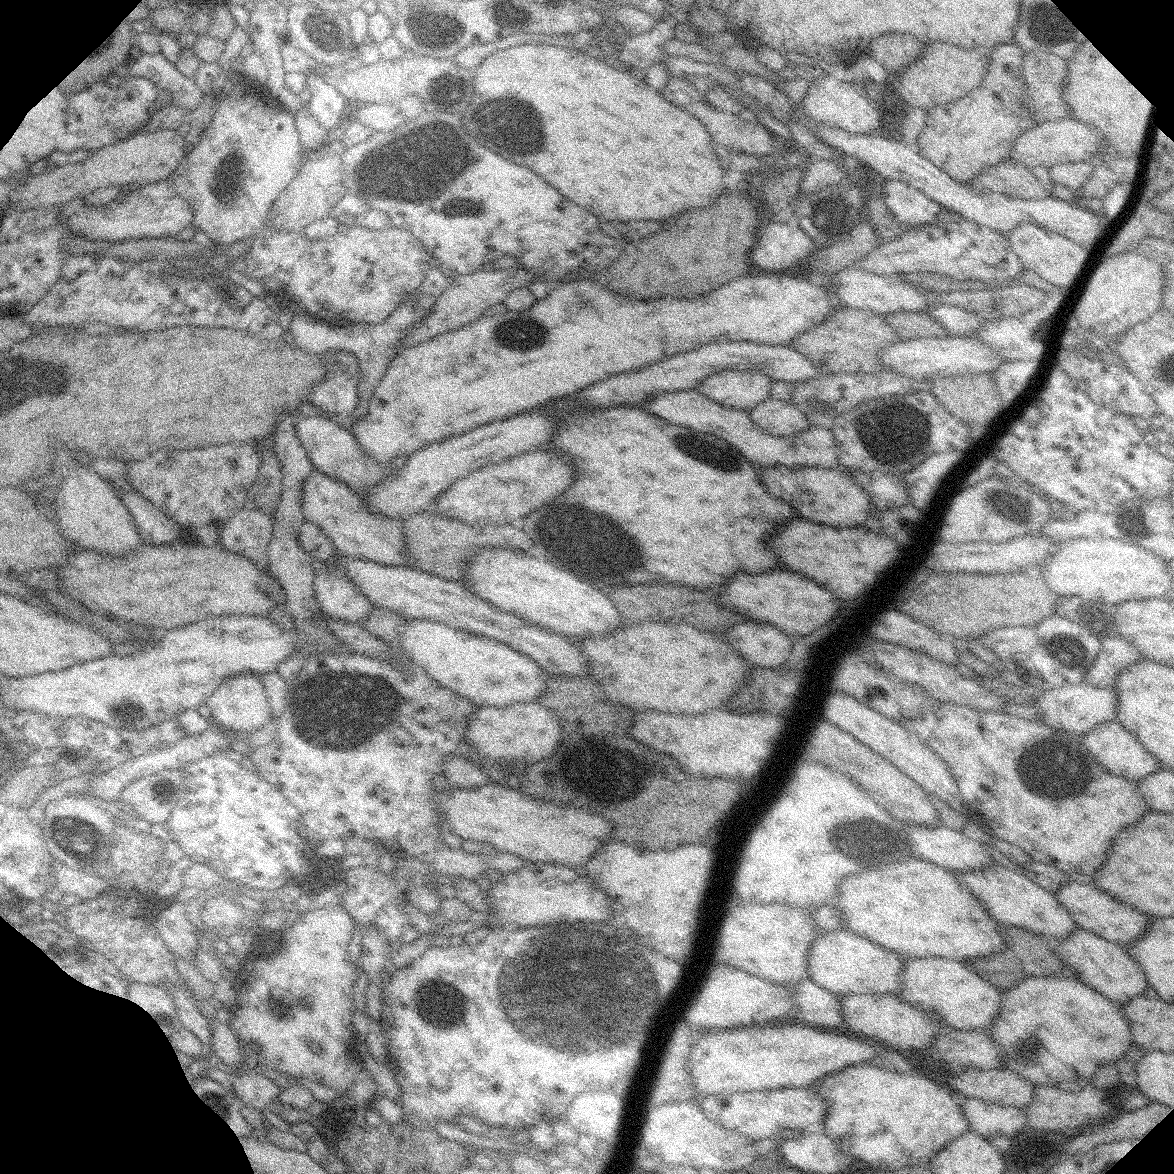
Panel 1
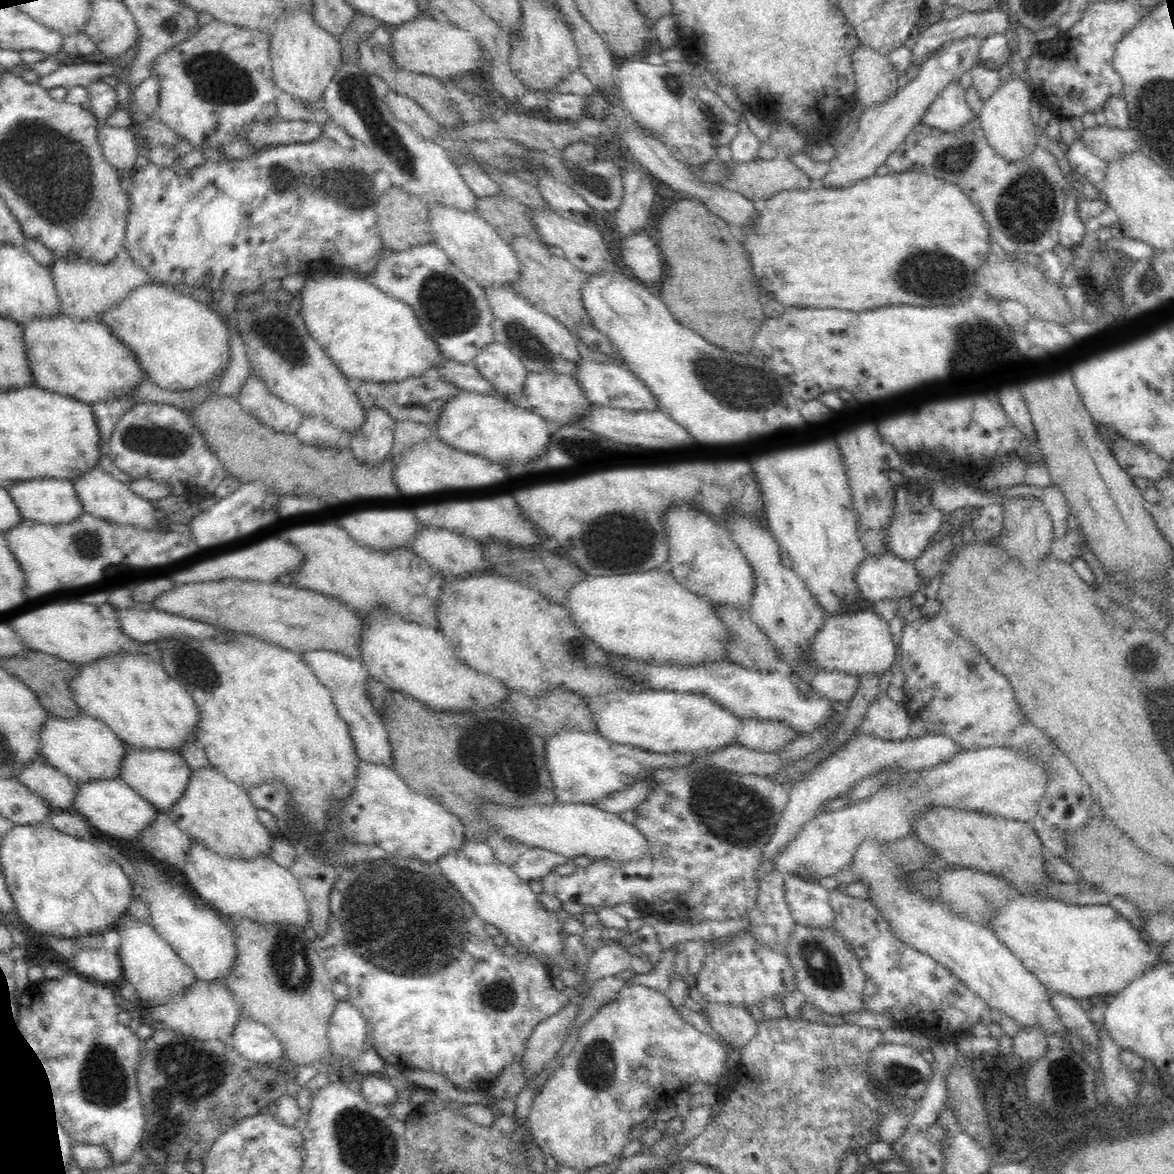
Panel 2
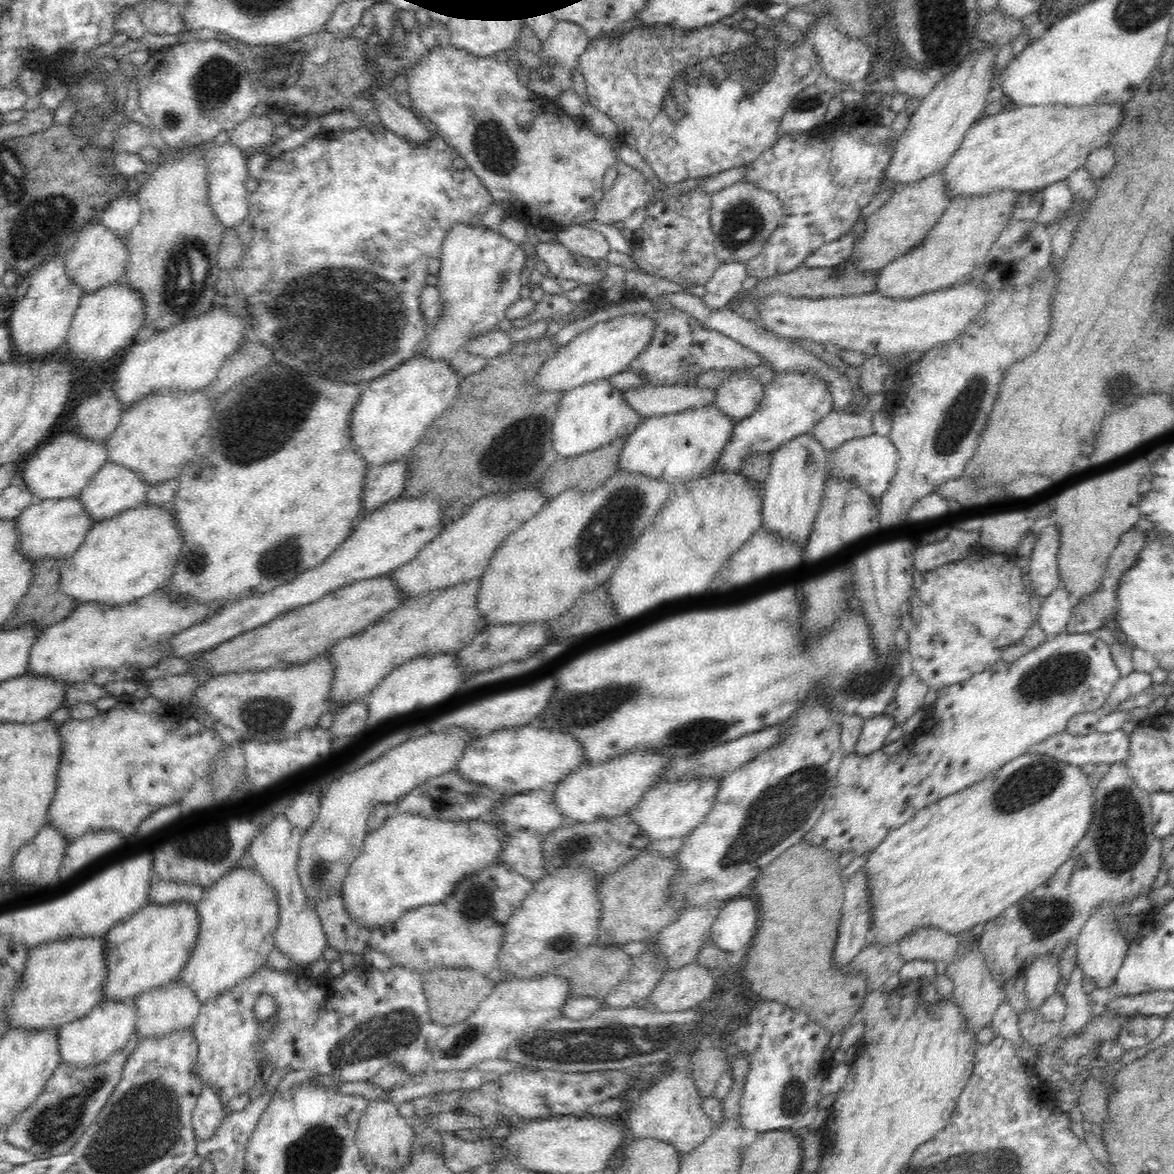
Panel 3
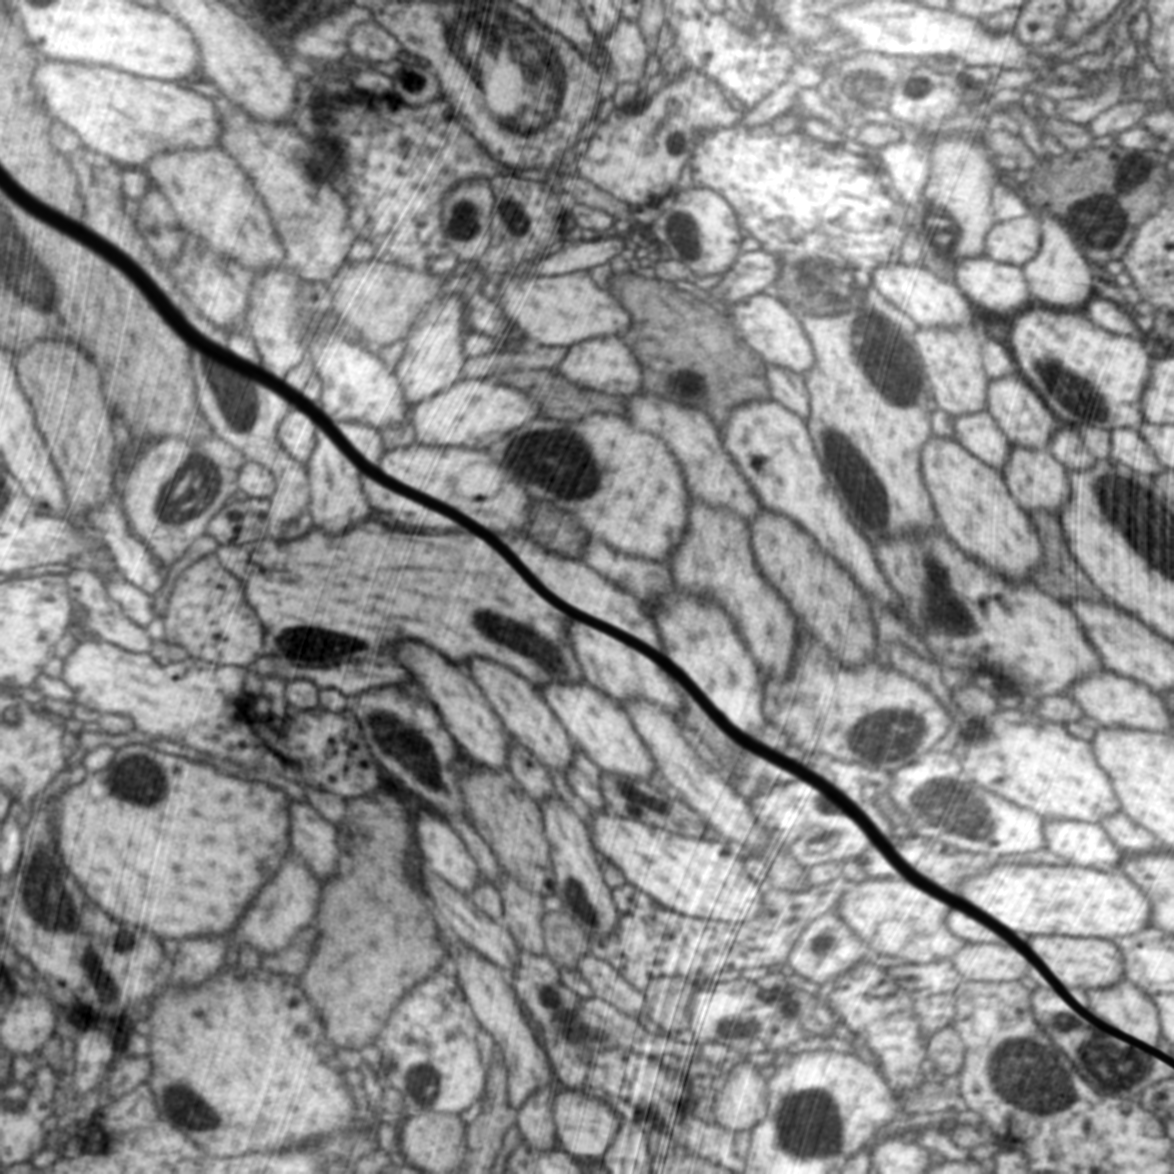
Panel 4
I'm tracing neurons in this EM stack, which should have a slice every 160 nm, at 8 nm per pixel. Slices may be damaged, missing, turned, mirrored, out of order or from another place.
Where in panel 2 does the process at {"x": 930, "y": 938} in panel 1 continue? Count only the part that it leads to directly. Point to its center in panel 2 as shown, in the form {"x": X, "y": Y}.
{"x": 132, "y": 693}

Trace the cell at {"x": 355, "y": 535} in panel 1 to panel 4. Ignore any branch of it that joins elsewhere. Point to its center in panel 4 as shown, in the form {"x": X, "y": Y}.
{"x": 295, "y": 431}

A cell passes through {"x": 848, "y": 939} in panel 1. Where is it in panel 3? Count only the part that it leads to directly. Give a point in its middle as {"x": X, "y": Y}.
{"x": 117, "y": 488}

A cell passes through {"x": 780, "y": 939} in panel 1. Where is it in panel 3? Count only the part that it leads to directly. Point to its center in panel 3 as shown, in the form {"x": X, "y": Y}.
{"x": 155, "y": 439}

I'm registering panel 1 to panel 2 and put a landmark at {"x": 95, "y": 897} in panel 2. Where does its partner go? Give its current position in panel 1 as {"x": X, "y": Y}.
{"x": 830, "y": 1105}

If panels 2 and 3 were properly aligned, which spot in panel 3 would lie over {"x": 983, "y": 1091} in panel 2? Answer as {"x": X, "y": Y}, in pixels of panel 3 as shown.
{"x": 869, "y": 68}

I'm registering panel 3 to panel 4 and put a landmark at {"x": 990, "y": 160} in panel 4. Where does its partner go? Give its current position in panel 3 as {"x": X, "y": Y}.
{"x": 148, "y": 145}

